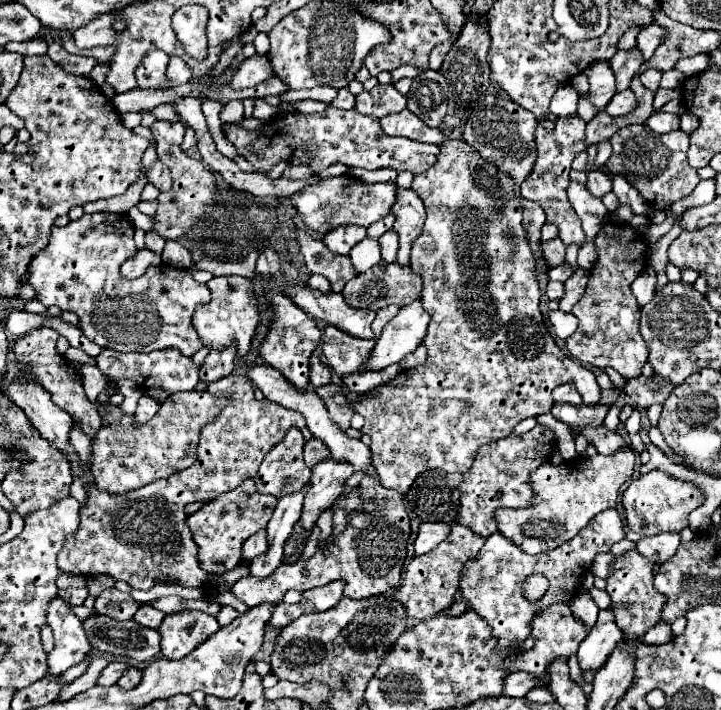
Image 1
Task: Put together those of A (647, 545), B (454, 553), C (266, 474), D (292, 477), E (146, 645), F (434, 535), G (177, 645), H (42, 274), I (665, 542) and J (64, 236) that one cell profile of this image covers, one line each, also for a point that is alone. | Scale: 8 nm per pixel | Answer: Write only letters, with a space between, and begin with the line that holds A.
A I
B
C D
E
F
G
H J

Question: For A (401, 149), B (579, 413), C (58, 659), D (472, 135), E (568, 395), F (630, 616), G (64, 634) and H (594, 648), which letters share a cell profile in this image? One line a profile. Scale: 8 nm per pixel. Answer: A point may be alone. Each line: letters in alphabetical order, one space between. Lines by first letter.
A
B
C G
D
E
F
H

